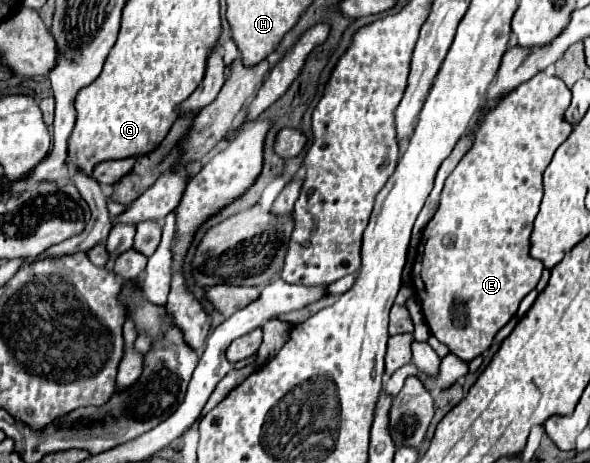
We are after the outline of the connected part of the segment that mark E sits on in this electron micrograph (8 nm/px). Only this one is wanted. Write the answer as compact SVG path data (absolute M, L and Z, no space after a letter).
M538 71L530 81L498 99L494 107L478 113L476 119L480 119L480 123L476 123L472 147L446 179L440 193L440 207L424 229L412 267L414 293L420 299L432 335L448 345L450 353L464 361L472 361L490 347L494 335L518 311L524 295L528 295L540 281L544 265L530 255L530 235L544 195L542 173L558 145L562 145L574 131L564 119L570 99L572 93L562 79Z

